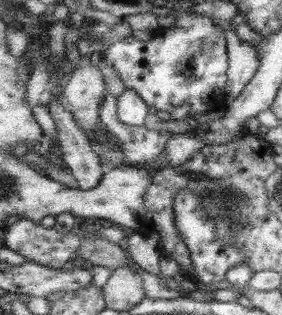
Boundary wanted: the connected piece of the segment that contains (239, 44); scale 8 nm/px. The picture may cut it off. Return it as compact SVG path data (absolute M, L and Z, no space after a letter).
M224 30L229 51L229 85L226 87L225 108L244 92L260 67L260 54L253 44L242 40L236 31Z

